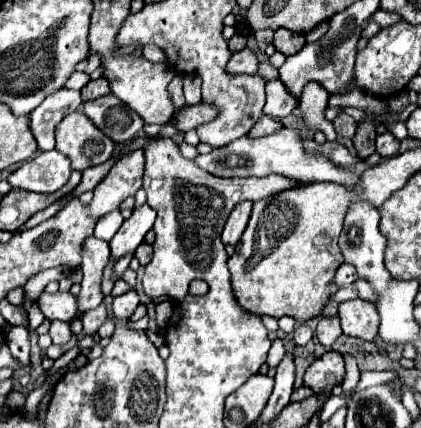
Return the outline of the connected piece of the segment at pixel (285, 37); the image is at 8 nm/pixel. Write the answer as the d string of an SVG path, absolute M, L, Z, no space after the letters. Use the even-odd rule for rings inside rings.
M277 28L273 44L279 52L283 52L285 56L291 56L291 54L297 54L297 50L301 50L305 46L305 36L291 32L287 28Z

